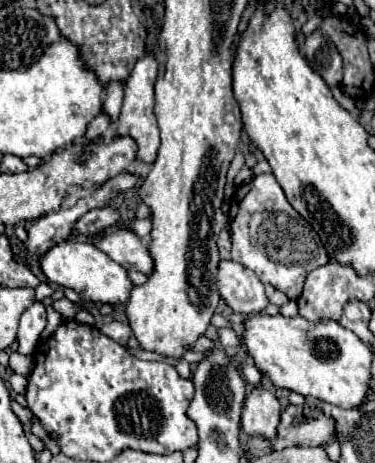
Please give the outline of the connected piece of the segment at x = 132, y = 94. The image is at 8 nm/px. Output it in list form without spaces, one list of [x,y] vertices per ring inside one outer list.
[[[145,53],[143,59],[139,59],[125,83],[125,97],[123,97],[123,107],[119,115],[119,129],[117,135],[129,135],[137,141],[137,159],[141,163],[153,163],[157,157],[159,149],[159,127],[157,127],[157,117],[153,115],[153,85],[157,79],[157,59],[153,53]]]

